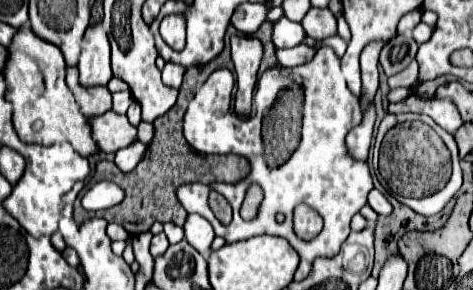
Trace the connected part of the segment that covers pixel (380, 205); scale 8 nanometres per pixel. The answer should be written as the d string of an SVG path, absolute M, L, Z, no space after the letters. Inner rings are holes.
M377 189L371 191L371 195L369 195L369 205L371 205L371 207L373 207L381 217L387 217L387 215L393 213L393 207L391 207L389 201L385 199L385 195L379 193Z

